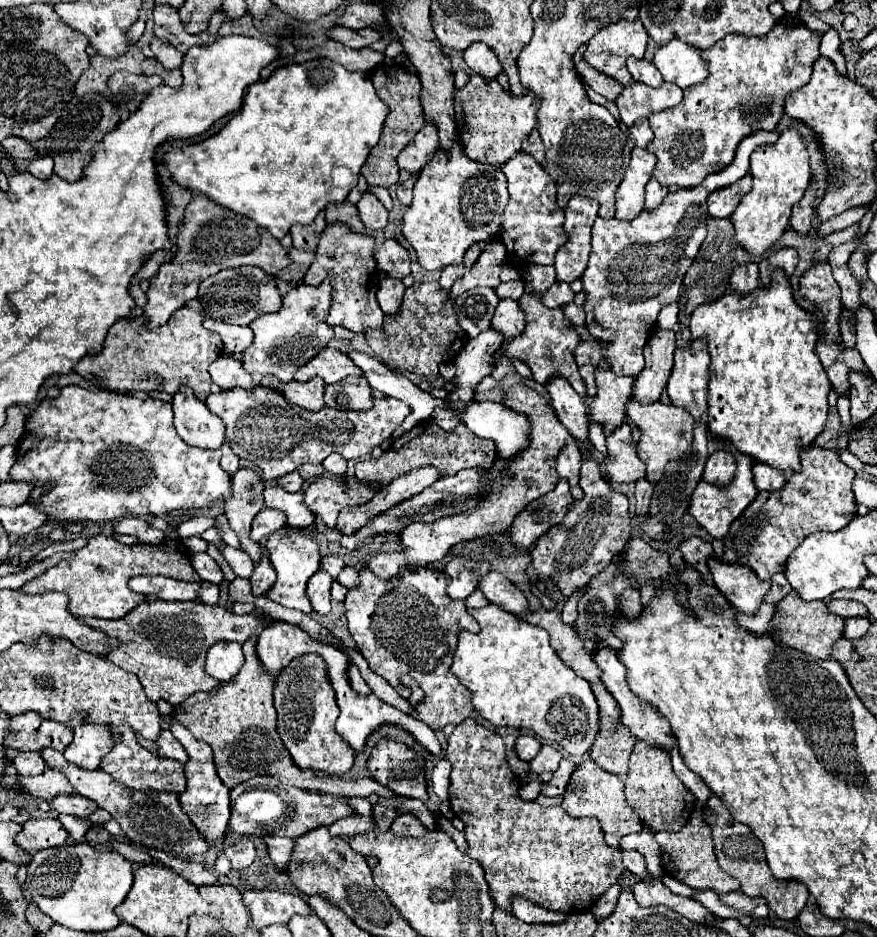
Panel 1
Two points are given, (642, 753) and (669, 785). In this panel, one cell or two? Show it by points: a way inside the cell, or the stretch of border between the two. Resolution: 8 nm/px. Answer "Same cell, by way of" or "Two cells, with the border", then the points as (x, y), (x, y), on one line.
Same cell, by way of (648, 765), (655, 772)

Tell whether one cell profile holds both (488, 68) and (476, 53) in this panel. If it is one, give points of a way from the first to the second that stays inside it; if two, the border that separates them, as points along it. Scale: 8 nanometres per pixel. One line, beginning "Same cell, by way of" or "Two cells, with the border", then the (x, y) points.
Same cell, by way of (481, 62)

